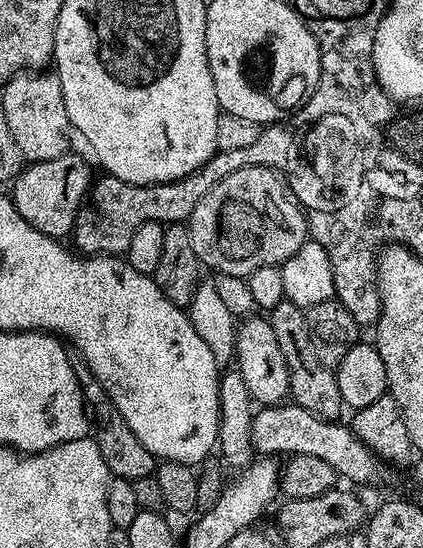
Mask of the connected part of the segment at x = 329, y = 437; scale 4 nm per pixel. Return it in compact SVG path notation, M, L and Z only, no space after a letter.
M294 401L284 402L282 405L263 405L258 408L251 416L251 446L260 456L277 457L283 454L283 457L293 455L304 455L305 457L321 457L321 461L333 465L336 476L348 479L351 483L379 483L386 477L389 471L388 464L384 463L378 455L371 452L359 438L350 429L350 426L342 422L331 422L322 419L320 416L301 408Z

